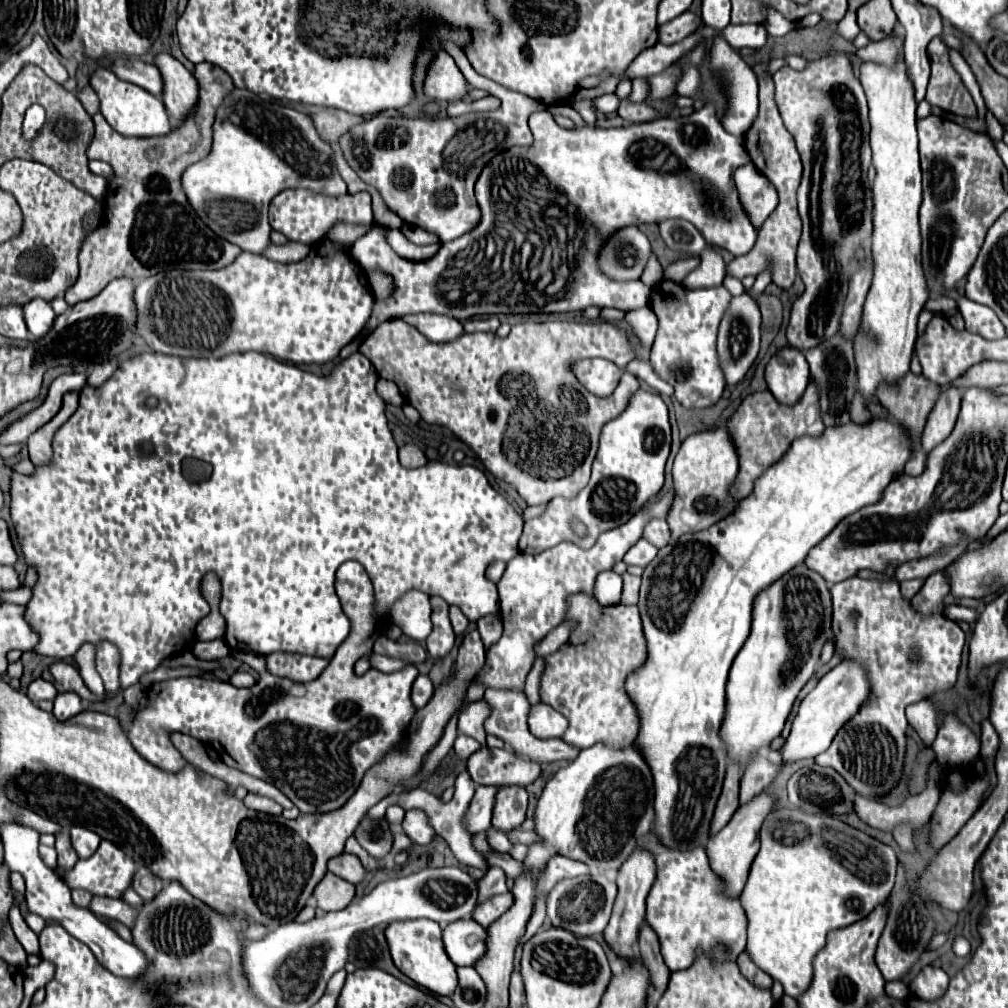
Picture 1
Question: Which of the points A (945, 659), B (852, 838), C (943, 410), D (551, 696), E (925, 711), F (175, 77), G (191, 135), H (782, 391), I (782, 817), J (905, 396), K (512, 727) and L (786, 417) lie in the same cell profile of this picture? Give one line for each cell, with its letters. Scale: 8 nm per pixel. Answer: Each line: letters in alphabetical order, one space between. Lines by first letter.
A
B I
C
D
E
F
G
H
J
K
L

